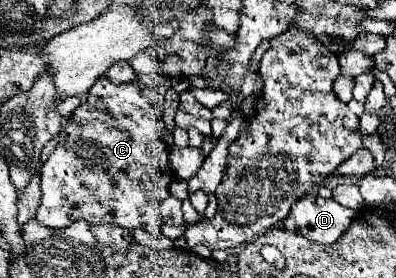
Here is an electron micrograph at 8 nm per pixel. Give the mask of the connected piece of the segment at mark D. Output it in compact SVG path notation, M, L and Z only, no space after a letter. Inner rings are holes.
M303 195L279 225L287 231L301 233L307 239L329 245L349 231L355 215L357 213L353 209L343 207L333 197L323 199L319 195Z

